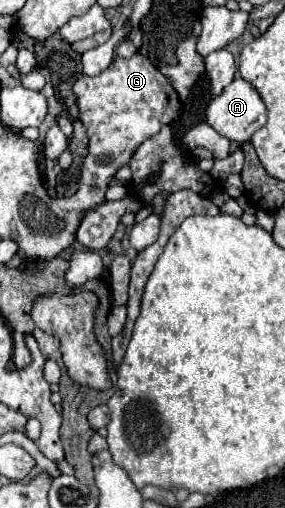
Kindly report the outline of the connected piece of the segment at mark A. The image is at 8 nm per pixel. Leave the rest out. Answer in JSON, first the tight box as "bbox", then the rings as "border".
{"bbox":[207,76,267,142],"border":[[[237,76],[229,86],[223,88],[219,96],[213,98],[213,102],[207,108],[207,124],[213,126],[221,136],[229,138],[231,142],[249,142],[249,138],[267,122],[267,108],[259,96],[259,92],[253,88],[251,82]]]}

